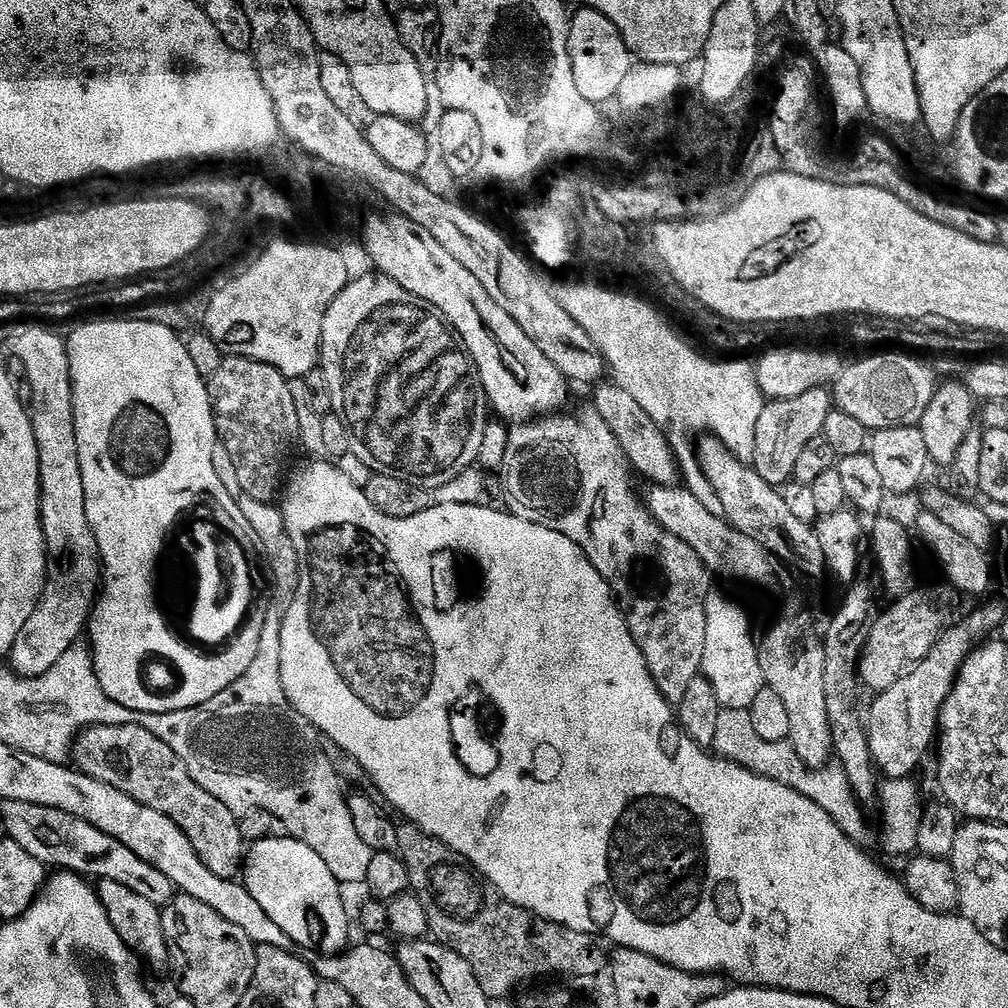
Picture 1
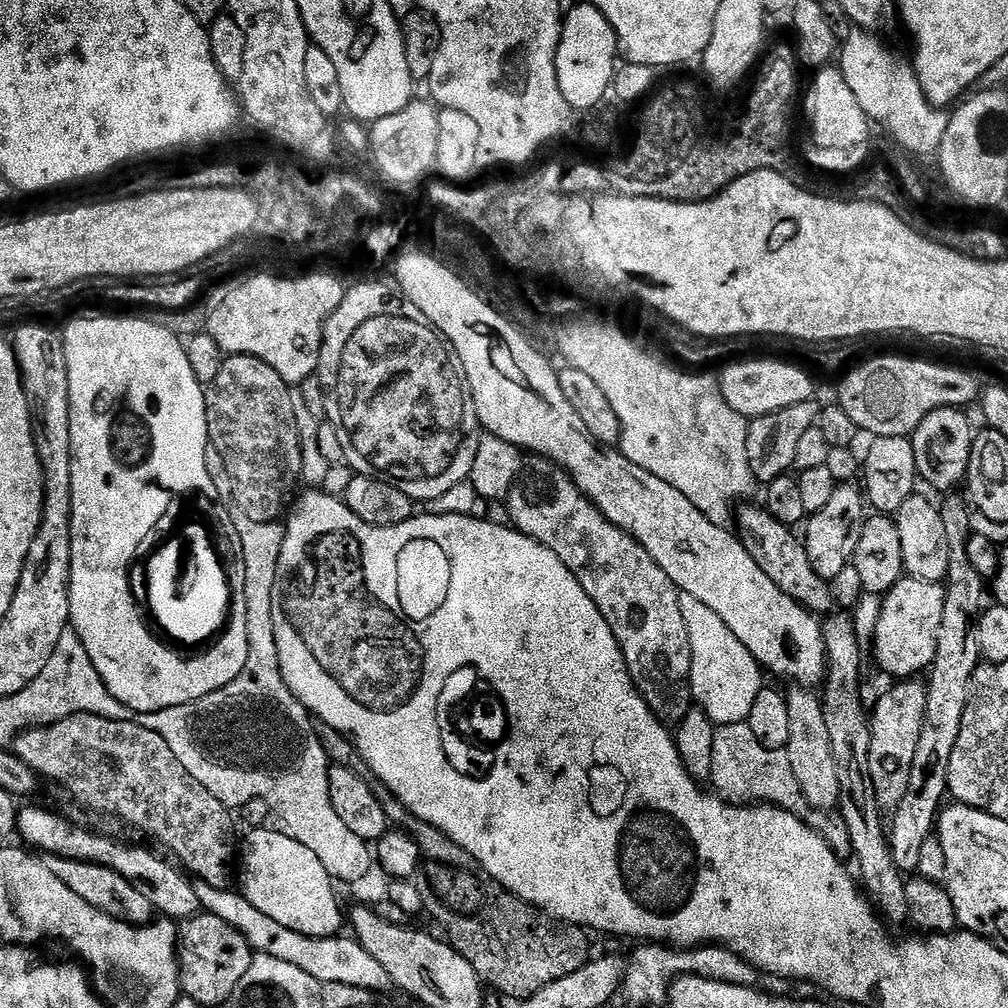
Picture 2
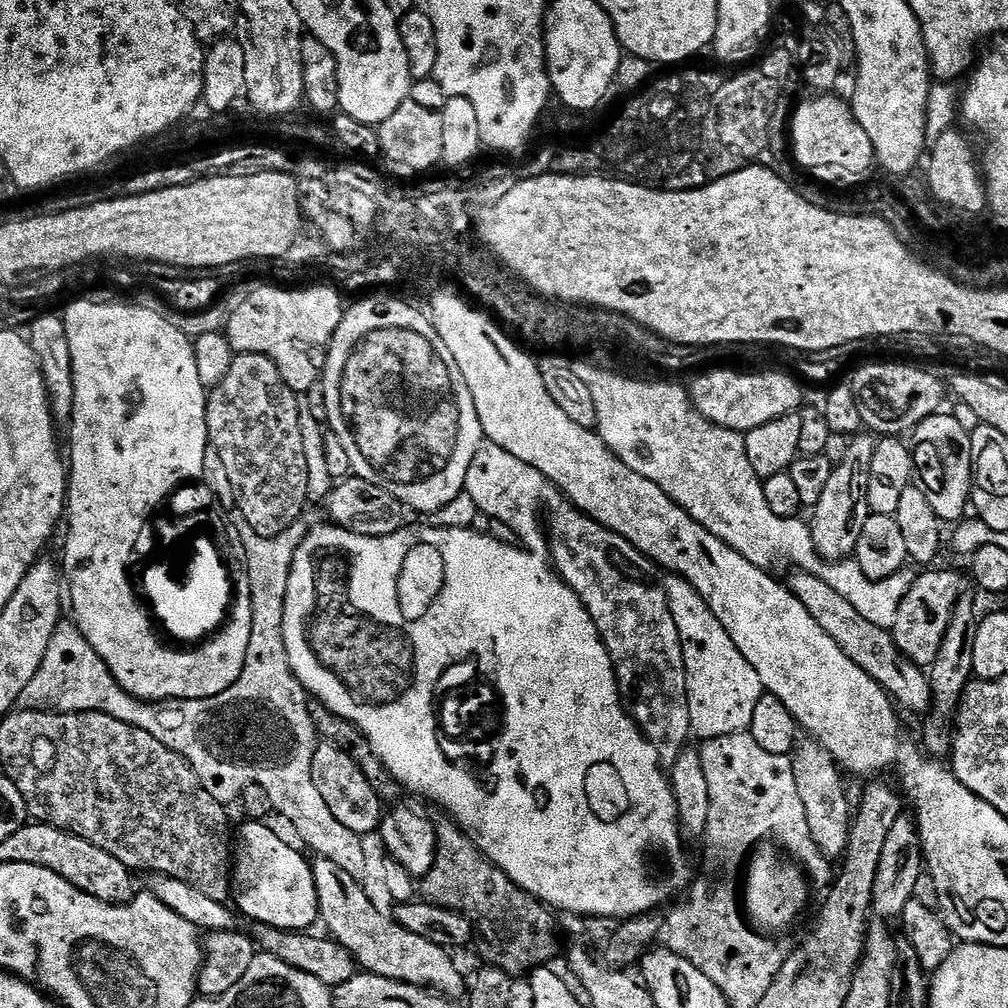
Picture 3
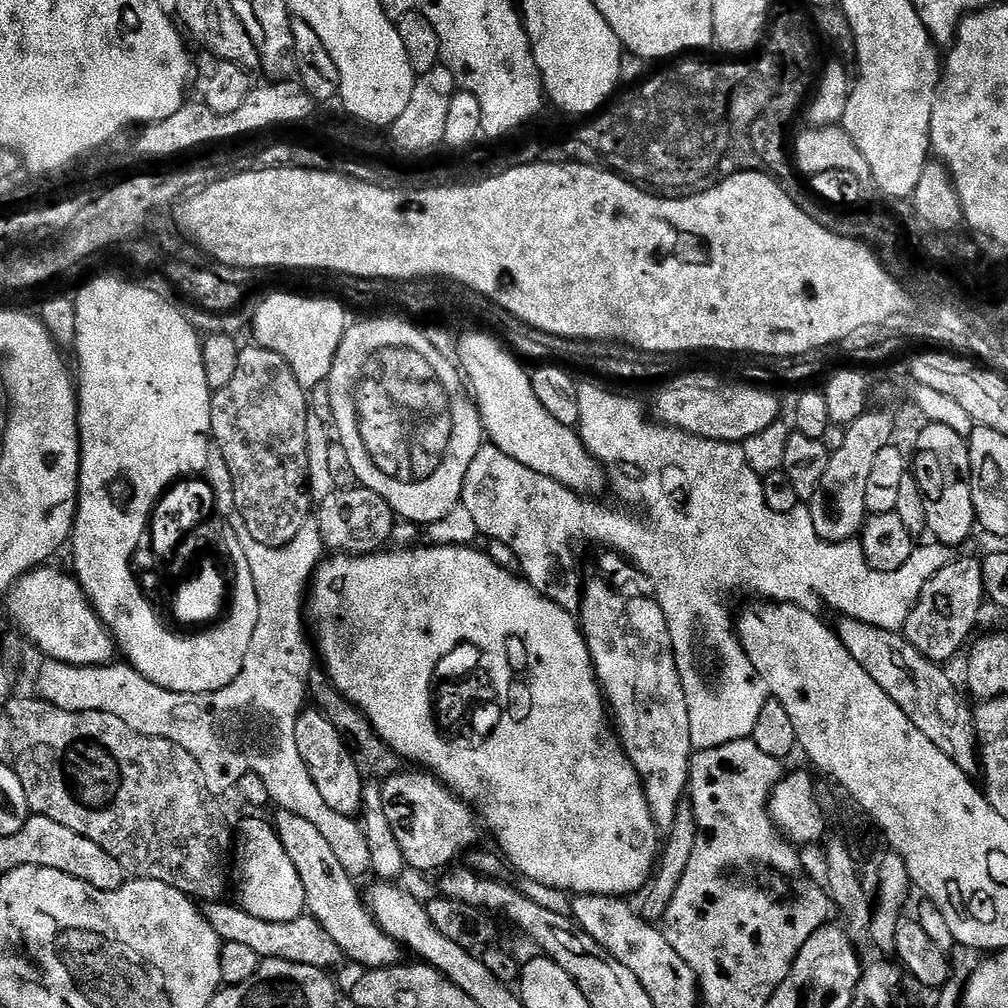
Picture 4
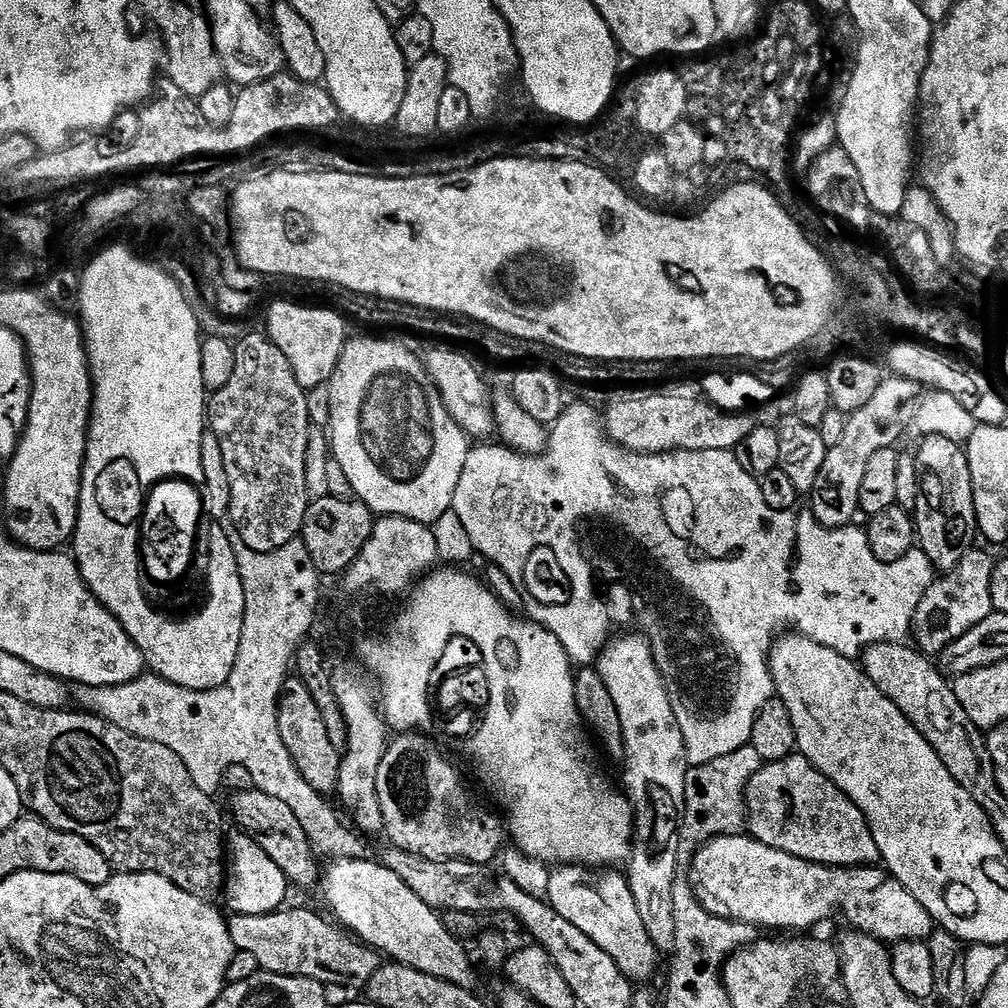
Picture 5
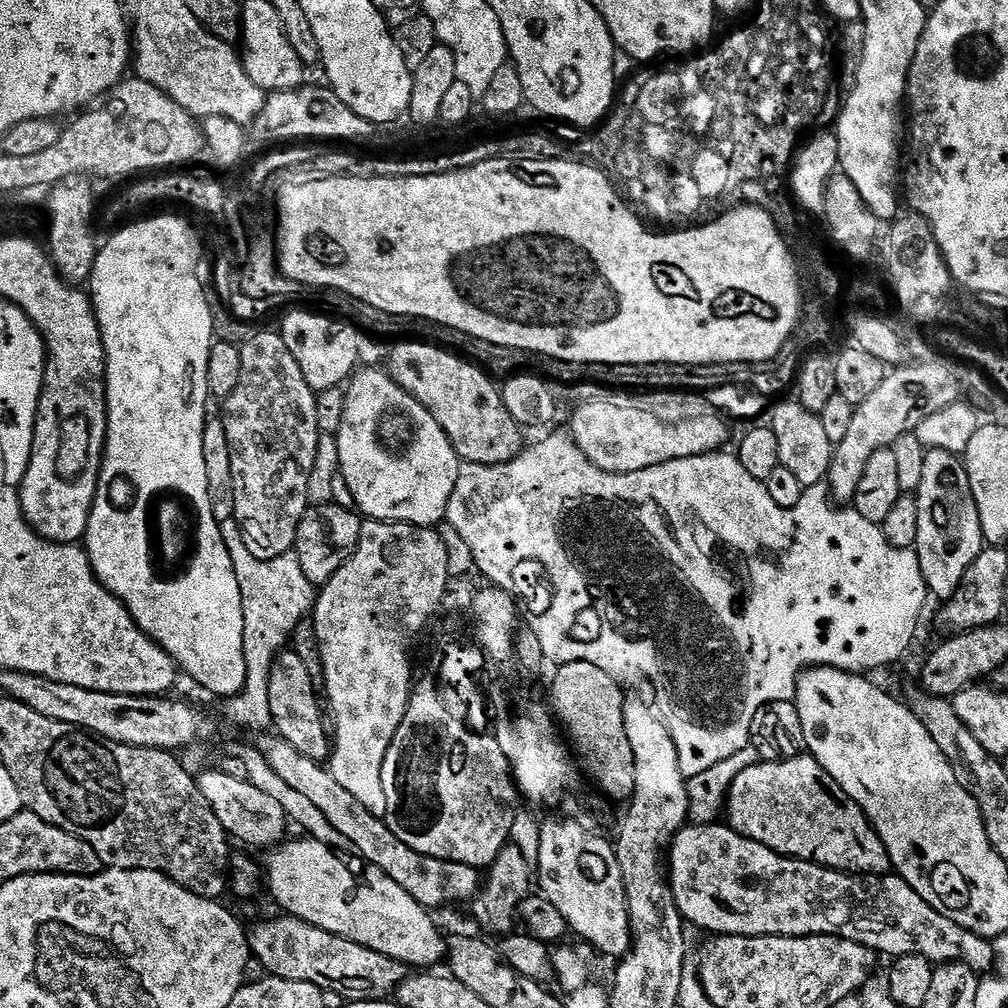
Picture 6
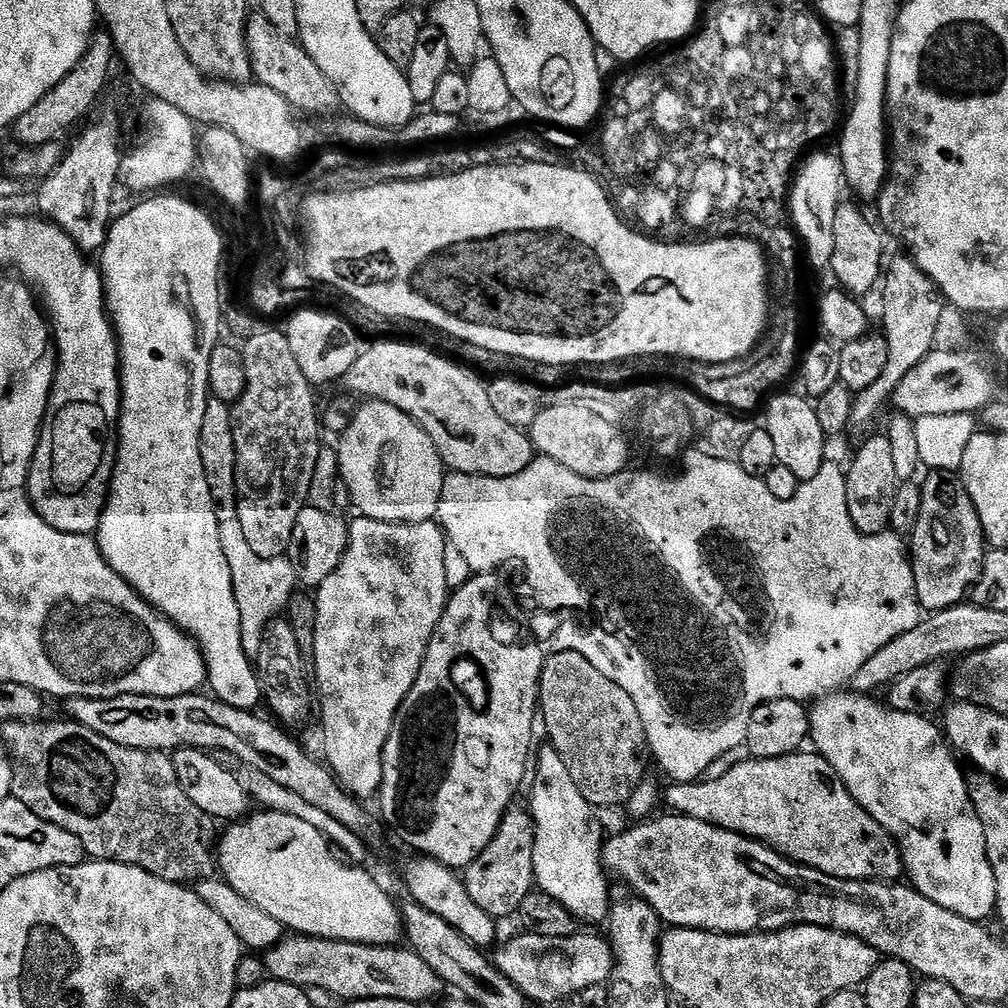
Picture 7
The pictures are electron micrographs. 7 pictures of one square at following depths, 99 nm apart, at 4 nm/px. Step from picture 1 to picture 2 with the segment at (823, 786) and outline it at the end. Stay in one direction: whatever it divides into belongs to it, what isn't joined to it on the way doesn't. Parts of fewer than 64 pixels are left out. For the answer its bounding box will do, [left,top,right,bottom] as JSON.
[710,722,852,858]

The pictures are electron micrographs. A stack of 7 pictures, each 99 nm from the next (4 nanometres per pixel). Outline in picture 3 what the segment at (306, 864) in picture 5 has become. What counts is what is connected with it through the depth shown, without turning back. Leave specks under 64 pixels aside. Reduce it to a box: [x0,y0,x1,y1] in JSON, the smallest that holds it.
[311,858,466,998]

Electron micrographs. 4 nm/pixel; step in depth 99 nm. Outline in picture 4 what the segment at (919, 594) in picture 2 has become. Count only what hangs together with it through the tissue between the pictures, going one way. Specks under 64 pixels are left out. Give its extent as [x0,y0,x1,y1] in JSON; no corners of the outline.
[902,559,986,666]

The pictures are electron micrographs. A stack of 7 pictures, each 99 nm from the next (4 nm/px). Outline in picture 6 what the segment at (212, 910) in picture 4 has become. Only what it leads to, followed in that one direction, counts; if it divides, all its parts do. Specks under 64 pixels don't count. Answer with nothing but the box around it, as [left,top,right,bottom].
[247,914,410,1002]

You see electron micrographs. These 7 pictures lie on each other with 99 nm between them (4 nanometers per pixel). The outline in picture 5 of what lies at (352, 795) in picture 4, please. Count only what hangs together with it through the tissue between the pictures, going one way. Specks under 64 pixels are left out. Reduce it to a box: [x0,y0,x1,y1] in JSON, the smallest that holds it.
[279,678,341,794]

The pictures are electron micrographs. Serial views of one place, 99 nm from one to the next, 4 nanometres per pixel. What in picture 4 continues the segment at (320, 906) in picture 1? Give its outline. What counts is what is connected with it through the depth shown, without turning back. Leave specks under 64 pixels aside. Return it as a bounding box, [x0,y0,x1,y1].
[234,814,306,922]

